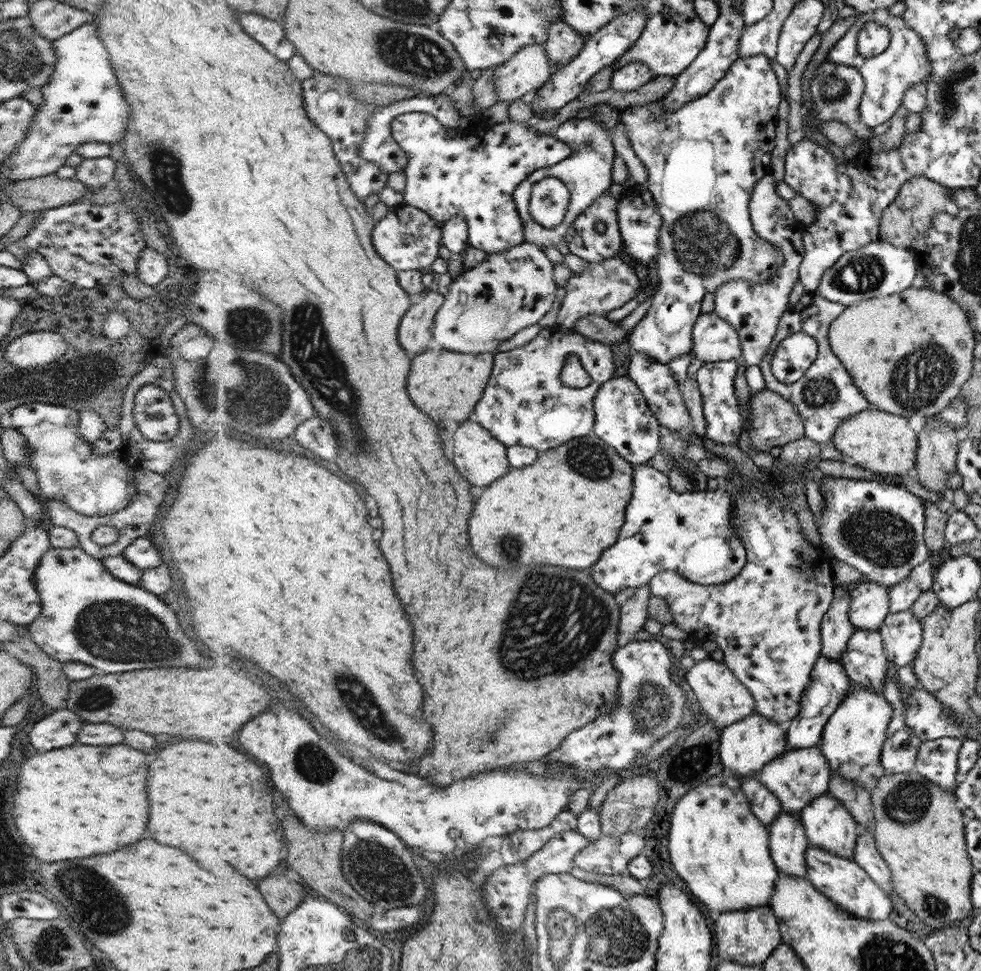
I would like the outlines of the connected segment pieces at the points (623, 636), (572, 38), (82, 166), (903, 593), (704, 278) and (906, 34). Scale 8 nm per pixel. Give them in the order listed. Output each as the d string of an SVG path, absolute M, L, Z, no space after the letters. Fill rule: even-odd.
M641 586L636 588L632 598L624 598L620 603L620 622L618 627L617 645L621 648L632 642L636 634L643 629L647 621L647 610L652 594L651 588Z
M563 20L548 26L546 52L552 66L565 64L581 52L586 42L585 36L568 26Z
M113 155L84 158L76 169L75 178L83 182L90 190L96 191L104 186L108 180L112 180L114 170L116 170L116 160Z
M925 560L902 582L887 587L890 612L898 613L911 609L920 595L932 588L935 575L932 563L931 560Z
M759 54L736 59L730 65L726 74L704 96L686 102L686 104L683 104L679 109L676 109L676 112L666 114L661 99L640 106L629 106L622 112L623 119L621 123L625 126L625 135L628 137L630 146L634 149L635 155L646 167L647 182L644 186L652 193L652 196L655 197L655 203L658 205L659 213L662 217L662 230L659 231L659 255L656 260L660 284L653 296L652 306L648 309L644 319L637 322L636 327L630 330L632 334L629 336L629 344L633 353L650 357L652 361L659 362L660 364L667 364L683 354L691 354L694 348L694 328L696 320L702 315L701 300L706 294L716 292L720 286L724 283L731 282L731 280L742 279L752 283L767 282L768 279L771 279L772 275L775 275L776 271L780 270L784 260L783 254L776 250L767 240L764 240L763 237L758 235L754 229L754 225L751 223L749 215L749 200L752 196L752 191L755 190L756 183L763 178L763 175L771 174L771 172L768 172L768 162L770 162L770 158L762 158L762 160L764 160L762 166L754 166L752 160L754 160L756 152L760 152L762 142L766 140L764 126L774 126L774 118L776 118L776 112L778 112L780 98L782 98L782 96L780 96L780 86L778 86L778 80L776 80L774 70L772 70L772 66L770 66L770 59L765 54Z
M878 8L874 12L864 12L856 15L856 21L842 36L828 53L827 57L836 64L853 66L865 82L859 116L866 127L872 129L880 124L886 124L896 114L896 110L902 106L902 94L920 83L928 83L931 78L931 70L926 56L926 47L918 32L906 23L902 16L890 15L888 8ZM873 20L883 24L890 31L890 42L884 52L866 58L858 52L858 33L867 22Z

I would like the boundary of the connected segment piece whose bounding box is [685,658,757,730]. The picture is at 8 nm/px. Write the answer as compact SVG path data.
M713 658L699 660L688 669L685 678L692 692L696 694L696 700L701 704L702 710L708 714L718 730L740 722L757 710L750 689L723 662L716 661Z

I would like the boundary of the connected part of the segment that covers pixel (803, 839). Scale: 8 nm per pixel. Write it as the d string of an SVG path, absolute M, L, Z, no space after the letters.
M781 812L769 828L772 829L771 856L779 873L807 878L806 852L810 842L799 816Z

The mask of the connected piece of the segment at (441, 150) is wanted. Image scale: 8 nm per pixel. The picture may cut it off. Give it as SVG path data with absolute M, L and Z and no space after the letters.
M409 113L395 119L393 132L395 139L409 154L410 162L406 168L408 186L405 192L408 205L421 208L440 222L448 222L457 216L463 216L467 224L469 246L487 254L507 251L509 248L525 242L523 219L515 204L514 192L534 171L570 158L571 145L555 135L540 135L532 128L533 122L507 122L490 126L483 118L474 124L471 131L461 133L452 130L440 122L436 116L428 113Z

